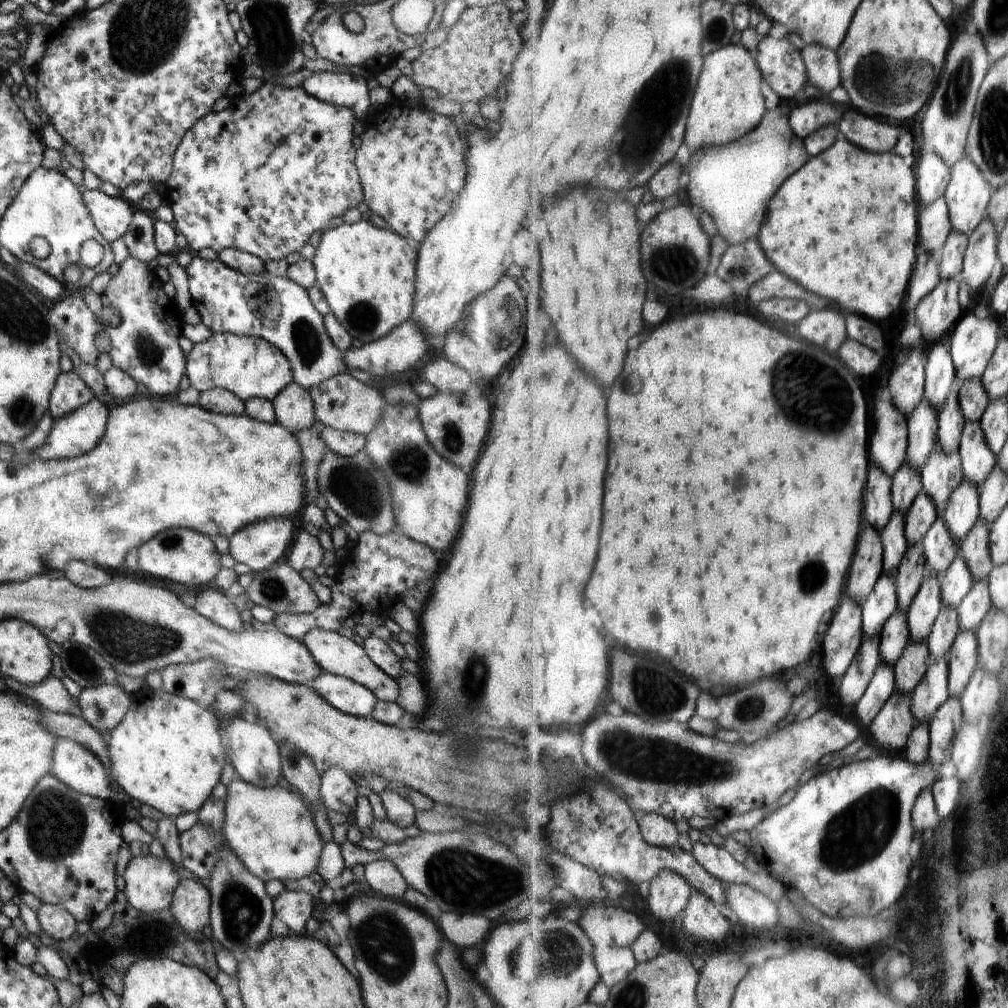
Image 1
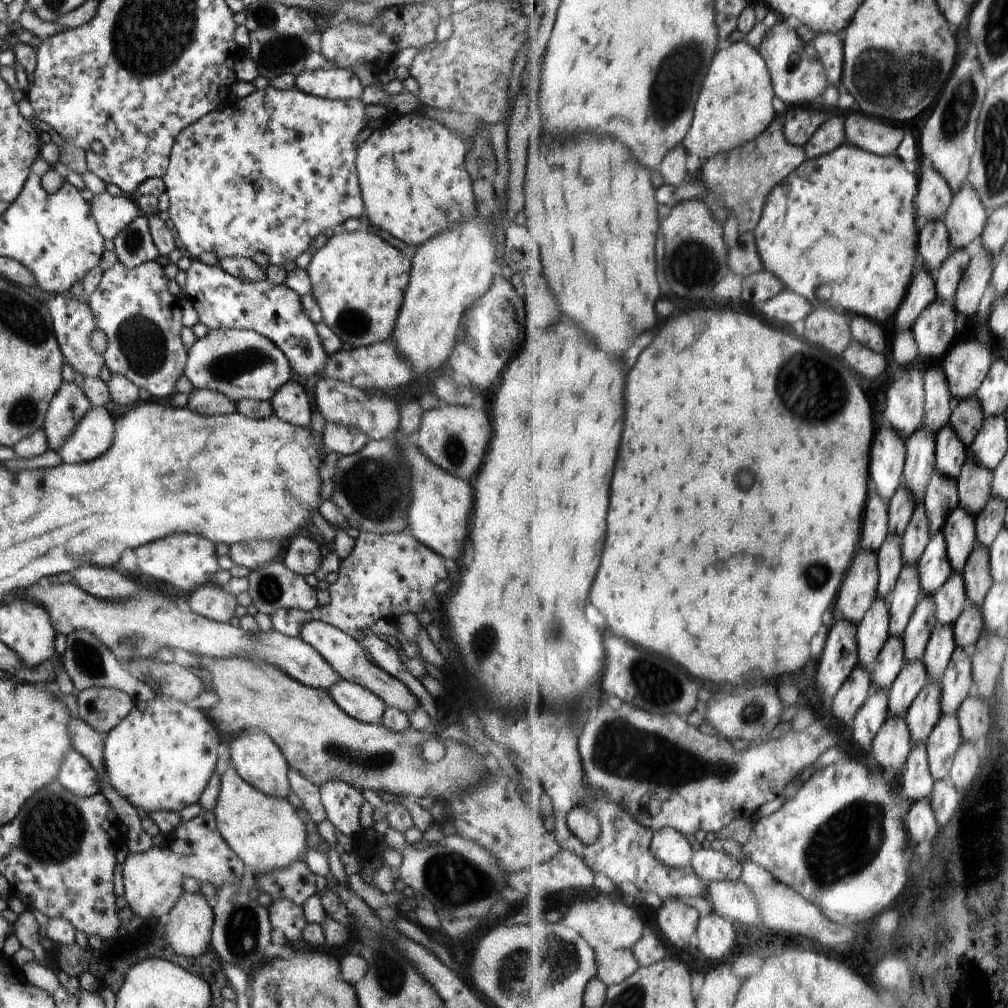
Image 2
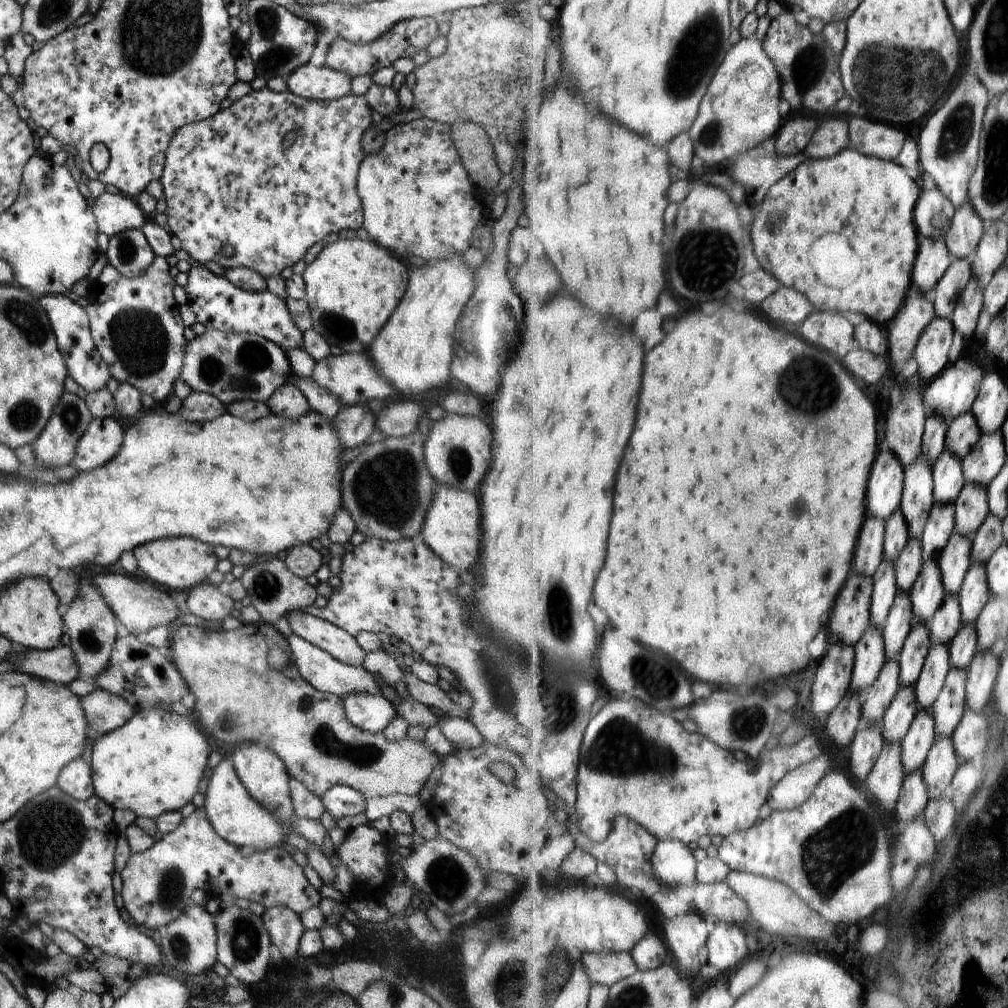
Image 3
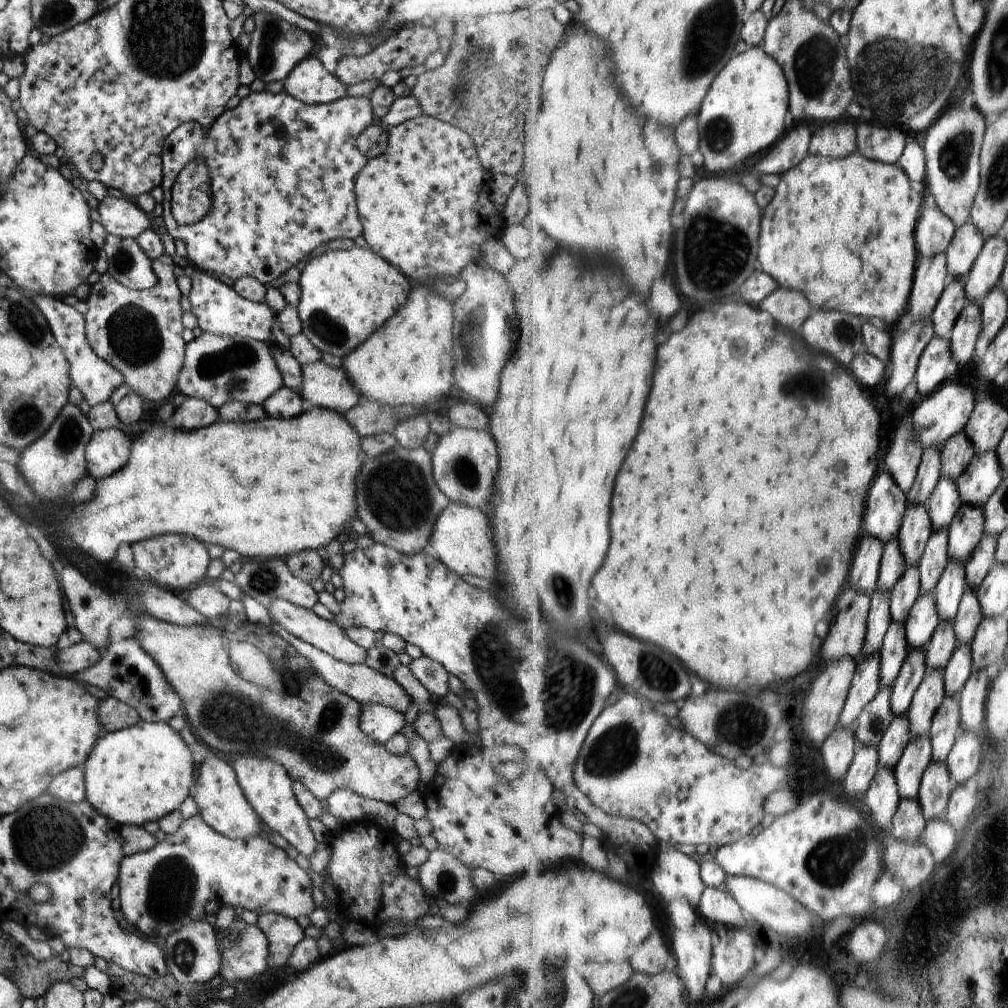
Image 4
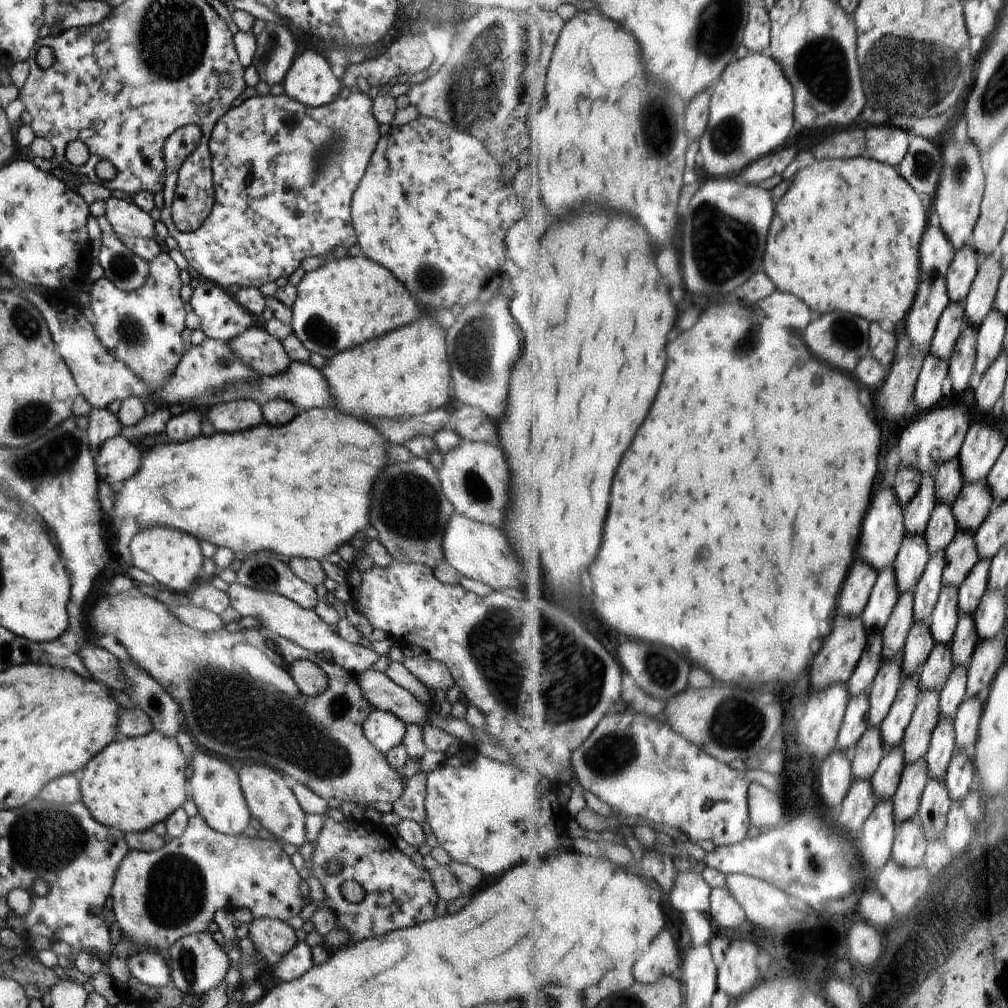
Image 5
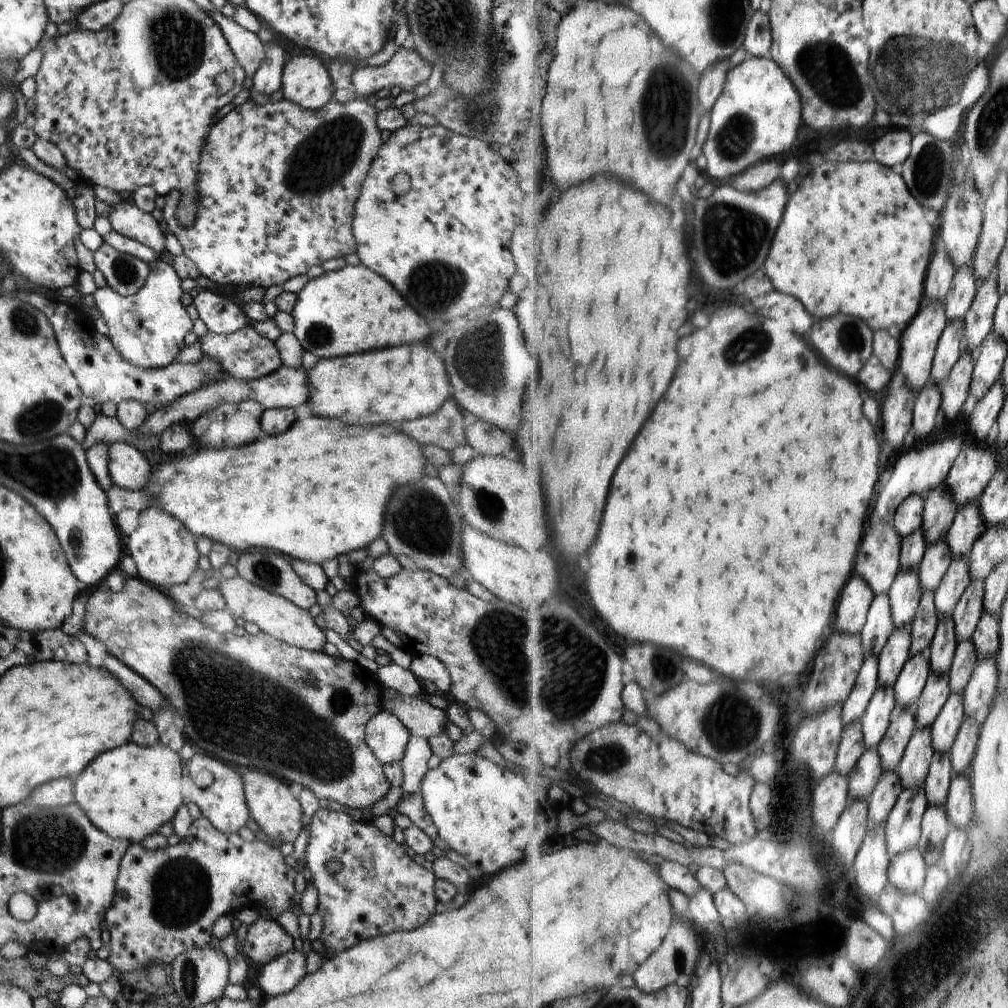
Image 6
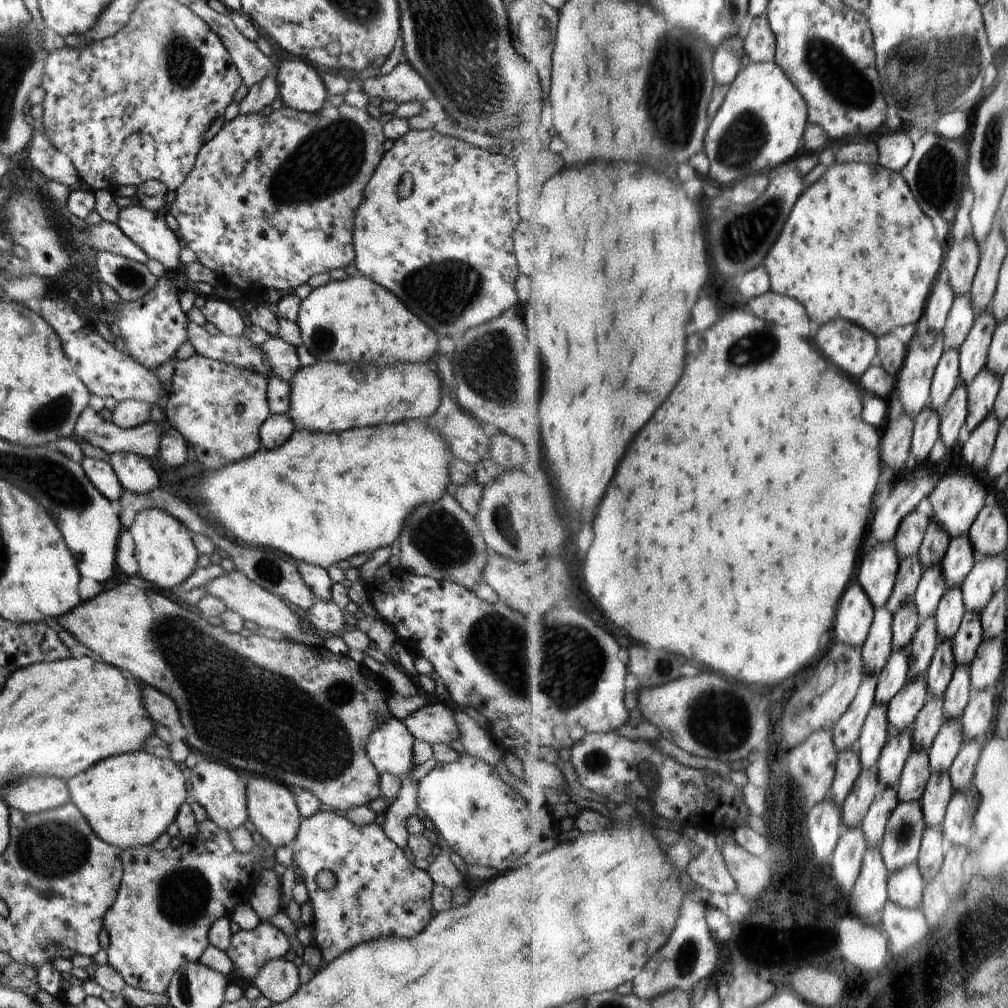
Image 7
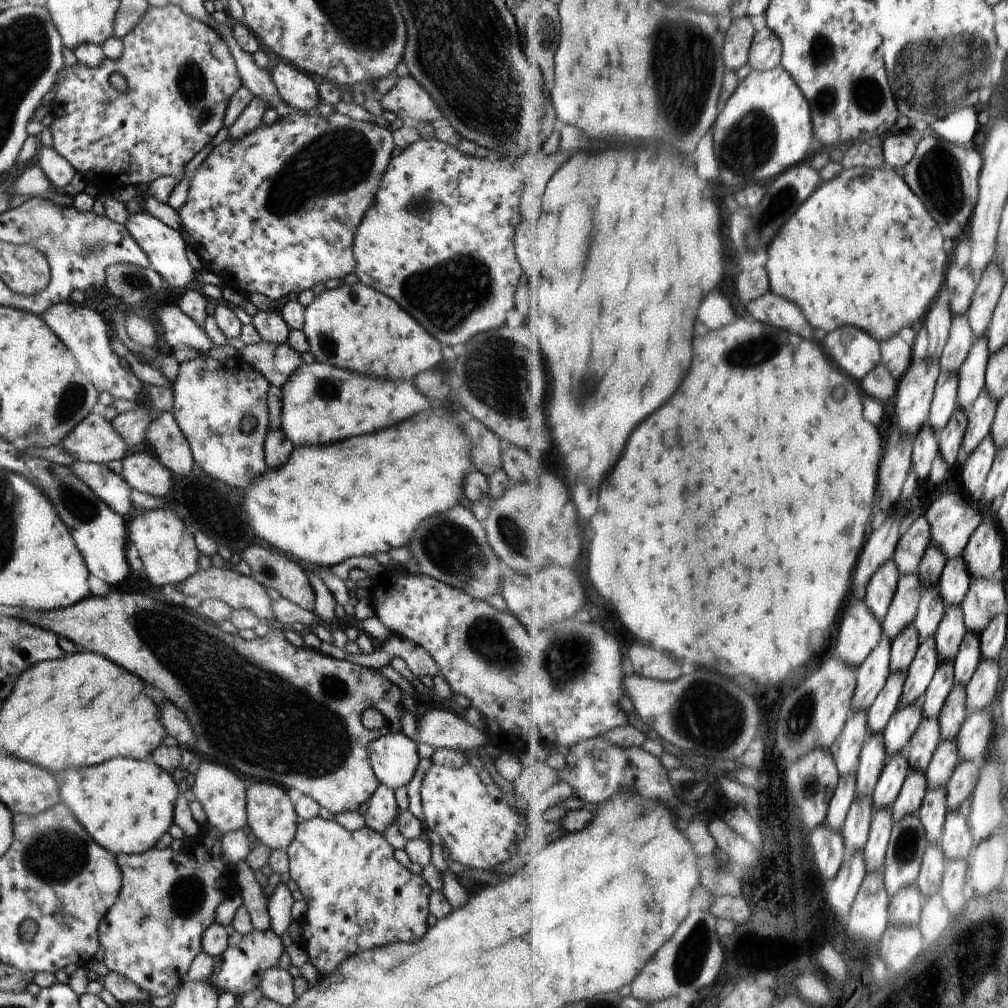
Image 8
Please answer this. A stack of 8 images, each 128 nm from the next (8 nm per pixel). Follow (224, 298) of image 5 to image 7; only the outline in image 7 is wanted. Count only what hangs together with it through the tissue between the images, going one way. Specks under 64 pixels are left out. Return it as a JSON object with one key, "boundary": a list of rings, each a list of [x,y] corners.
{"boundary":[[[217,296],[206,298],[202,313],[206,321],[225,336],[240,336],[242,332],[245,332],[243,316],[231,302],[223,301]]]}

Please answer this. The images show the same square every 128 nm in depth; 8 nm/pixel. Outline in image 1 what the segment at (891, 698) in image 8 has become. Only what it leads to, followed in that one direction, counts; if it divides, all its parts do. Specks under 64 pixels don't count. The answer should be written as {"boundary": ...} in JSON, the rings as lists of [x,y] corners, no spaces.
{"boundary":[[[920,492],[907,514],[907,537],[912,545],[922,545],[925,536],[939,519],[939,510],[931,495]]]}

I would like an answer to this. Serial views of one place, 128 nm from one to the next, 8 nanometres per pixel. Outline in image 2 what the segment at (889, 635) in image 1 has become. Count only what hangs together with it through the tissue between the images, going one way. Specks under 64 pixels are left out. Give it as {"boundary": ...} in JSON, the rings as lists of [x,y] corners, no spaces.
{"boundary":[[[890,634],[878,663],[874,667],[874,686],[891,690],[906,663],[906,642],[902,636]]]}

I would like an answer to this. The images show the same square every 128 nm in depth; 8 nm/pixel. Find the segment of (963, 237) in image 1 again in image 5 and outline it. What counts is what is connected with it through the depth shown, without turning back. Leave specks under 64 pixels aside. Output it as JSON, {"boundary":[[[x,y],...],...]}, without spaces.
{"boundary":[[[951,302],[940,319],[931,354],[950,362],[966,326],[967,310],[965,304]]]}

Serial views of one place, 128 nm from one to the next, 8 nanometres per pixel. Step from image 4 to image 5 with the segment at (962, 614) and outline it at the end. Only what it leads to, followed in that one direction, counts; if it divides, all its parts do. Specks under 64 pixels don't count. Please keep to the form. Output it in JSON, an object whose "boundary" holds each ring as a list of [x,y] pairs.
{"boundary":[[[962,616],[952,644],[955,665],[969,670],[973,663],[974,653],[978,650],[981,641],[975,616]]]}

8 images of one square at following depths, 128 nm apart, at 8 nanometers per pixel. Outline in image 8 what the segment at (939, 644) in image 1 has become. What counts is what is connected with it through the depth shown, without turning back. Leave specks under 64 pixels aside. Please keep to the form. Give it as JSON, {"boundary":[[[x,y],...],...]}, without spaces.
{"boundary":[[[914,768],[910,770],[905,787],[892,808],[896,823],[919,812],[928,794],[929,784],[927,772],[923,773]]]}

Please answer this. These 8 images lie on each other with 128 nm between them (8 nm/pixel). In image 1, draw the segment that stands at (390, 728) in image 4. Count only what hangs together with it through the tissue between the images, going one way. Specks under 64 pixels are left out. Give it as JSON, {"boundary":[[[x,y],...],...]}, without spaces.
{"boundary":[[[322,671],[311,682],[314,689],[330,706],[344,714],[370,718],[374,710],[376,695],[365,686],[346,677],[339,677]]]}

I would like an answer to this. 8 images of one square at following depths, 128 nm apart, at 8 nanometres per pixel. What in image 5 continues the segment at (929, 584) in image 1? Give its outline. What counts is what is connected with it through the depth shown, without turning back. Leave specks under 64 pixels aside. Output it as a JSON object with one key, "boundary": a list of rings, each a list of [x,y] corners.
{"boundary":[[[906,677],[896,699],[895,705],[886,721],[883,722],[882,734],[888,750],[903,746],[906,733],[917,709],[921,688],[920,677]]]}

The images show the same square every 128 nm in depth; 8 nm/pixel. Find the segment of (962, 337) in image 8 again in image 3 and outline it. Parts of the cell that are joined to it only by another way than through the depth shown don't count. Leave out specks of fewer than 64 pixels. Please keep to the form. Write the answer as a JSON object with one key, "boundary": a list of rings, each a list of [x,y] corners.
{"boundary":[[[972,202],[957,210],[945,236],[954,258],[970,260],[971,253],[981,245],[987,227]]]}

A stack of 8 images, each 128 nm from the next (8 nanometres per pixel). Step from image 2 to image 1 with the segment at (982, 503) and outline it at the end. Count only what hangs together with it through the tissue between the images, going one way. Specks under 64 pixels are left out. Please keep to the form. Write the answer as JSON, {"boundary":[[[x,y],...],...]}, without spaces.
{"boundary":[[[968,421],[961,442],[965,480],[978,488],[990,478],[999,458],[989,445],[980,421]]]}

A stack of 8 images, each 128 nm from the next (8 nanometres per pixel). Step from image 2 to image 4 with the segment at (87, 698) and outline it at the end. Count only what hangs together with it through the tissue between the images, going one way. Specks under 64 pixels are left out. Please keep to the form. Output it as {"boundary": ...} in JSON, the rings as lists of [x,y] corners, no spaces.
{"boundary":[[[114,697],[98,700],[97,711],[101,727],[108,733],[130,728],[141,721],[134,707]]]}

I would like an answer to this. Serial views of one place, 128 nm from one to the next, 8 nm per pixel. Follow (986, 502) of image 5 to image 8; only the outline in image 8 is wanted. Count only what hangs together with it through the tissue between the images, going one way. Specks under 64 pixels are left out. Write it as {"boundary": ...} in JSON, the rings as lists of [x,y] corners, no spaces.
{"boundary":[[[963,556],[949,560],[939,584],[946,604],[962,607],[973,581],[974,577]]]}

